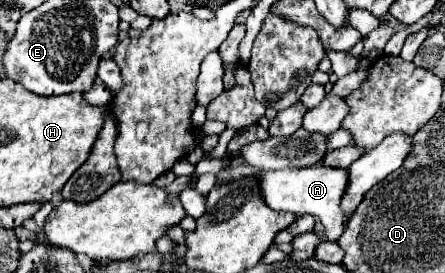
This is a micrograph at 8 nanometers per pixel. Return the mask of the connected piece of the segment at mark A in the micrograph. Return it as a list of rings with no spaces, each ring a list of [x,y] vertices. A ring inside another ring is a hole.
[[[230,156],[228,164],[216,174],[216,184],[228,184],[240,178],[254,178],[258,180],[258,188],[262,192],[262,198],[266,206],[270,206],[276,212],[292,212],[296,216],[300,214],[312,214],[326,226],[328,240],[336,242],[340,234],[344,232],[344,214],[340,210],[340,200],[344,196],[344,188],[348,182],[348,172],[340,168],[328,168],[322,164],[306,166],[306,168],[282,168],[282,170],[260,170],[254,166],[248,166],[240,156]]]

